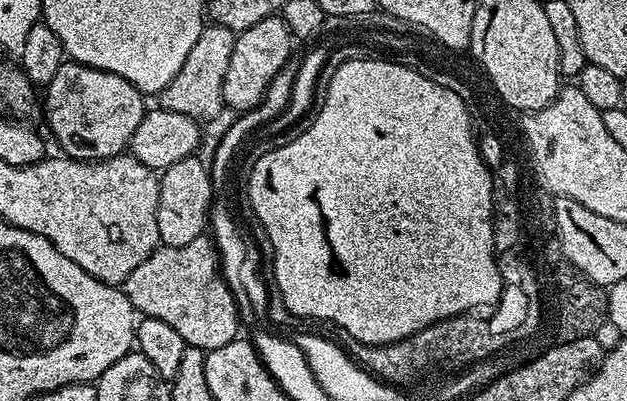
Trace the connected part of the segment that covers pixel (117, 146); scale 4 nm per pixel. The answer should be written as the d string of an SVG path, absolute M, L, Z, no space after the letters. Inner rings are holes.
M69 59L58 67L53 80L46 84L44 91L46 99L44 101L43 98L42 107L46 109L46 121L55 139L62 146L61 152L67 158L99 161L121 154L131 144L133 133L141 124L146 110L145 96L124 77L94 69L92 66L84 66Z

